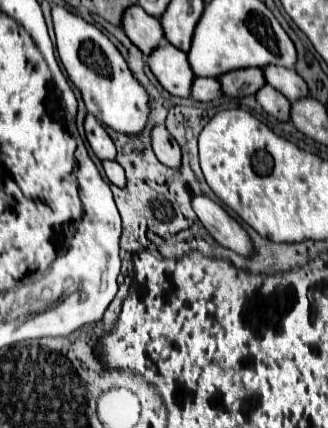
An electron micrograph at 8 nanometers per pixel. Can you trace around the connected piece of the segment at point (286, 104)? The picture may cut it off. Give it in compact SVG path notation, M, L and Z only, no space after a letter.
M264 85L264 89L260 89L260 93L256 93L256 99L262 105L262 109L266 113L270 113L272 117L276 117L280 121L290 121L290 105L292 103L274 87Z

